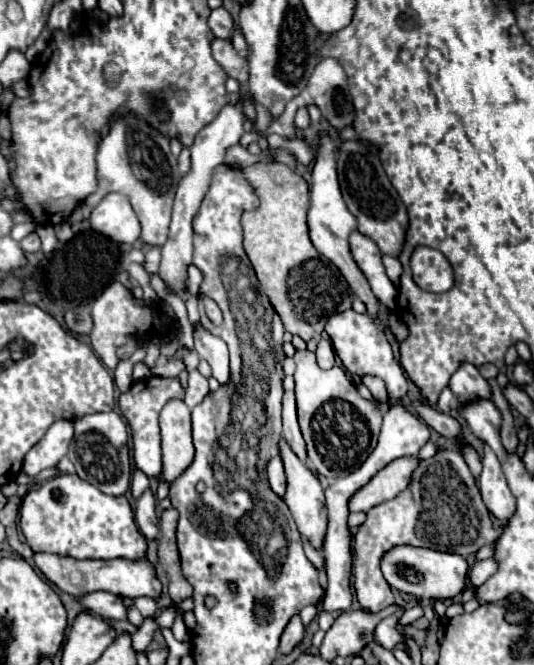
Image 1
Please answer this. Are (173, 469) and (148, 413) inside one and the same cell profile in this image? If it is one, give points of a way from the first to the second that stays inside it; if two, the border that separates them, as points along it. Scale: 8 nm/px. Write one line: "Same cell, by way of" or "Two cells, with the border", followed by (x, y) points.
Two cells, with the border (160, 476), (162, 470), (162, 438), (158, 419), (161, 410), (163, 410), (169, 400), (184, 400)

